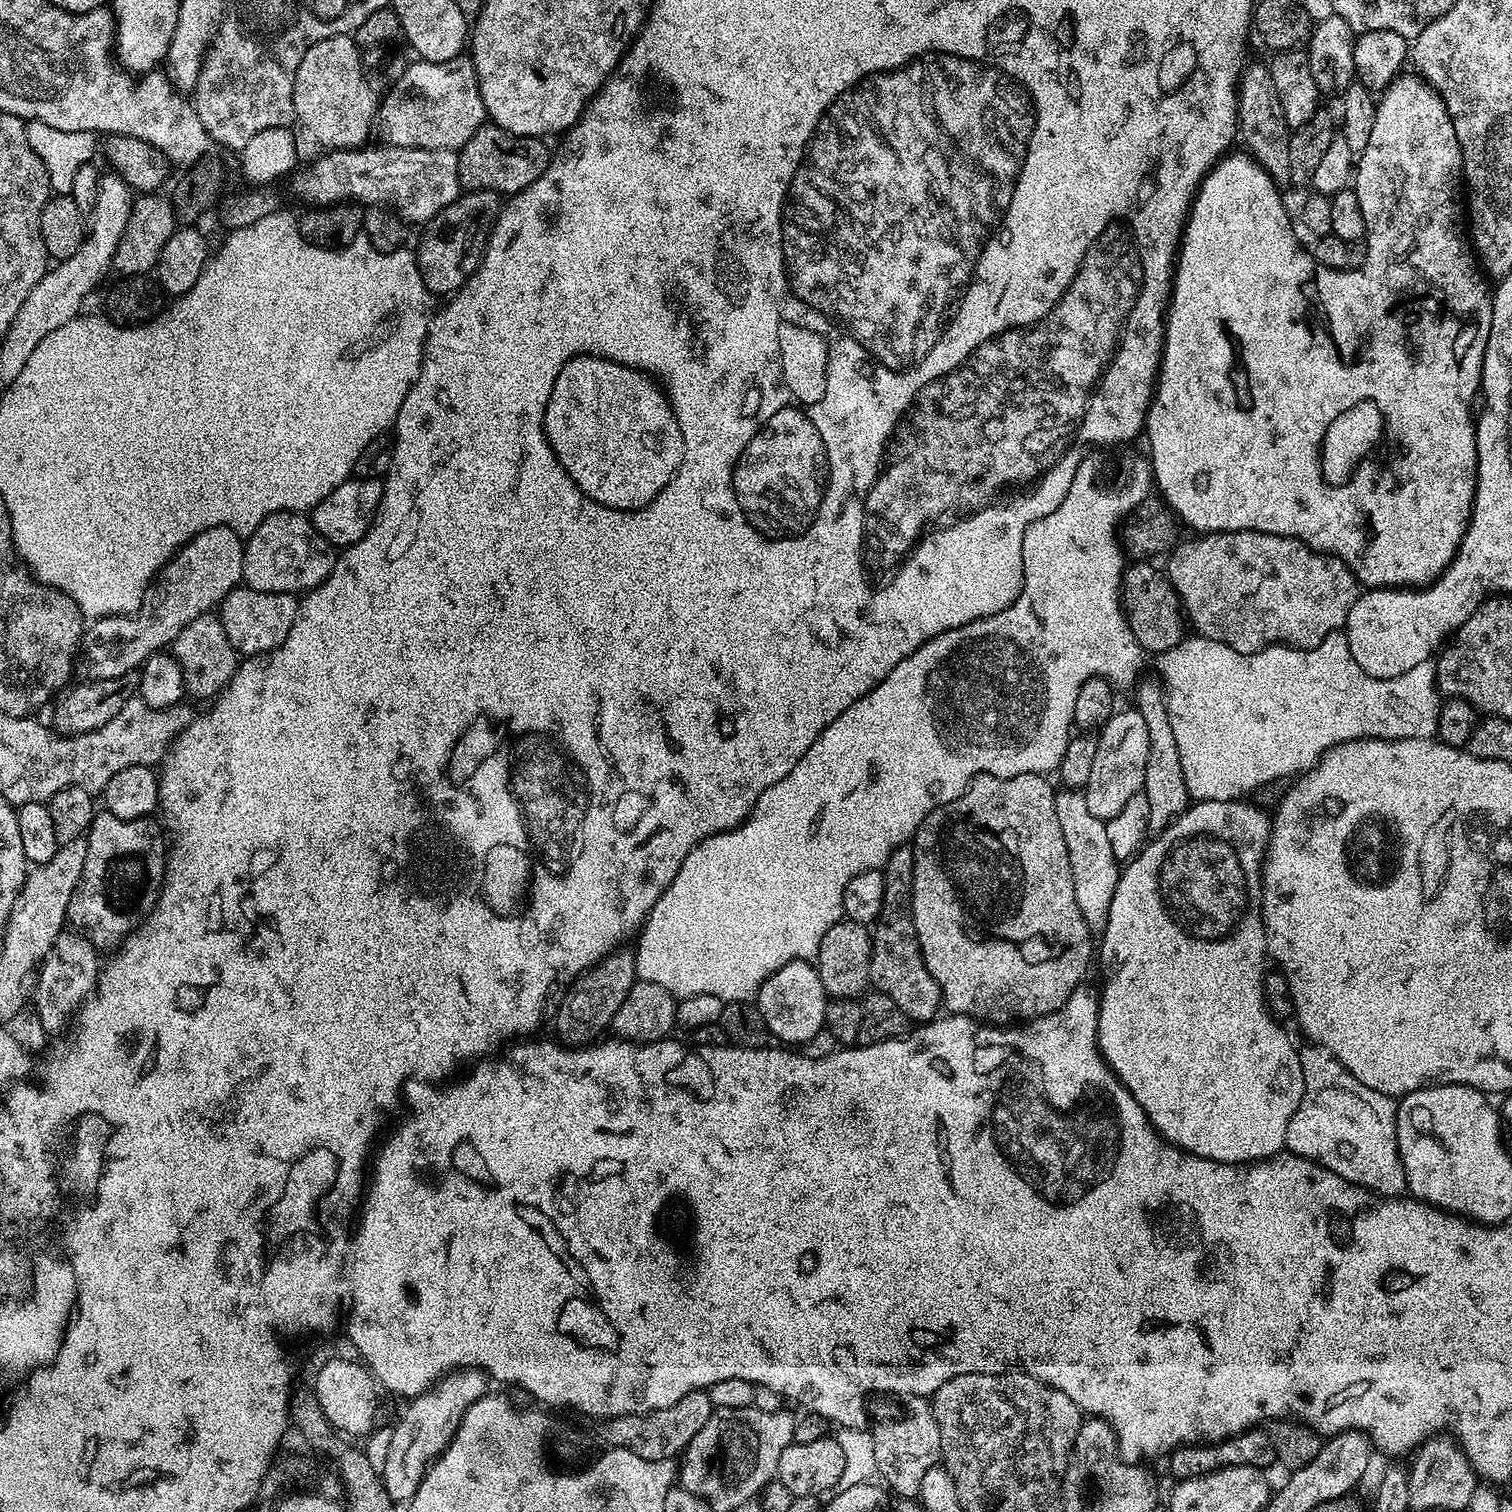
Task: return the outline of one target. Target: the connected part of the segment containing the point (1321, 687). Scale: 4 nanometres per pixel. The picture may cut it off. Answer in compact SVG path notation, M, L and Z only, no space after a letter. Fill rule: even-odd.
M1343 631L1331 632L1321 644L1313 648L1269 646L1260 652L1239 652L1217 640L1207 640L1205 636L1199 634L1193 637L1193 640L1191 638L1181 640L1177 648L1171 648L1169 652L1159 657L1160 676L1164 679L1164 684L1162 683L1164 705L1168 708L1170 726L1174 730L1174 742L1178 742L1178 754L1182 758L1182 774L1186 778L1186 790L1193 801L1236 800L1247 797L1258 786L1266 786L1266 782L1274 782L1274 778L1292 778L1307 772L1328 749L1336 744L1344 744L1347 740L1426 740L1437 735L1442 696L1436 686L1436 665L1432 660L1418 662L1418 666L1406 670L1406 674L1398 678L1379 680L1366 675L1362 666L1354 662L1347 635Z

